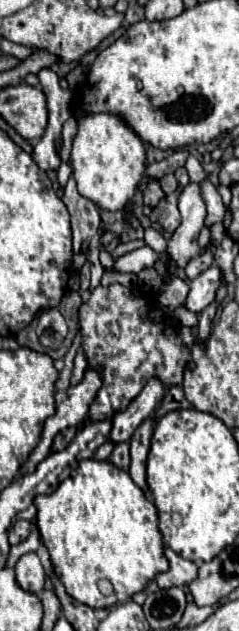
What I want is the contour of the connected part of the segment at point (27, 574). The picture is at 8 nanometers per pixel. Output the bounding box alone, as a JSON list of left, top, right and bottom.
[16,552,44,594]

